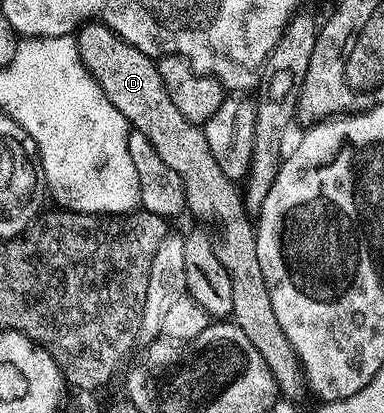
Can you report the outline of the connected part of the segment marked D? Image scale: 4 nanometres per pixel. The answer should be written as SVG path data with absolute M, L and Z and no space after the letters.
M83 24L77 30L76 40L80 59L104 95L108 95L112 107L116 107L131 130L144 135L144 139L156 147L156 155L160 155L160 159L180 175L186 192L186 209L218 228L218 258L232 279L233 324L238 325L244 335L254 333L254 341L288 341L288 335L284 335L284 327L280 327L276 311L272 309L272 299L257 258L255 224L246 211L248 207L239 186L224 175L212 151L208 151L205 128L184 119L176 103L172 103L164 79L160 79L155 58L132 47L109 25Z

